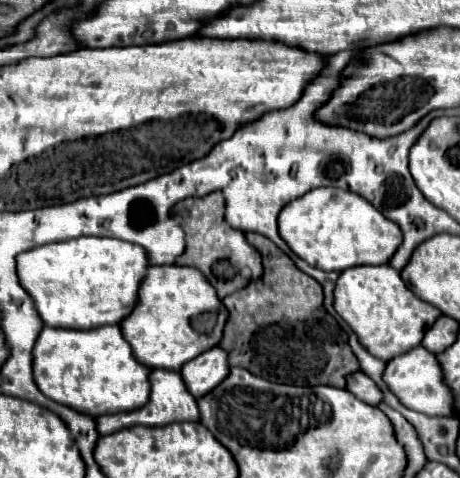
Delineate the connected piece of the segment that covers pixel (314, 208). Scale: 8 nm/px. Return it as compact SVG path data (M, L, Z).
M315 188L303 198L289 202L279 214L279 234L299 258L325 272L343 272L349 266L361 264L387 264L403 242L401 228L395 222L387 220L371 202L367 202L359 194L341 188Z

